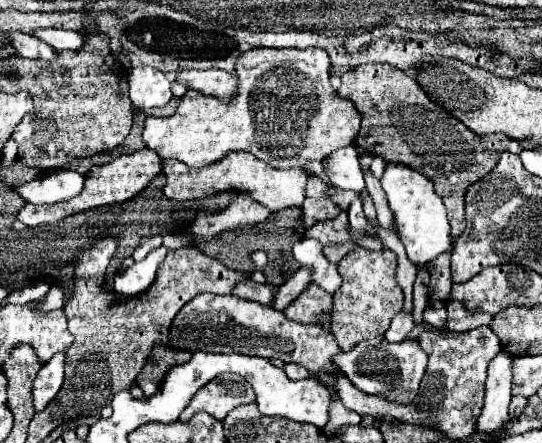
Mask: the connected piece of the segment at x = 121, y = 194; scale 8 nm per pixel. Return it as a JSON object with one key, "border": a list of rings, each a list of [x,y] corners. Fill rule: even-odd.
{"border":[[[148,147],[136,151],[136,153],[128,153],[128,155],[120,155],[114,161],[106,163],[106,165],[96,165],[88,171],[86,181],[84,181],[84,189],[78,197],[64,201],[64,203],[56,203],[50,207],[36,207],[26,203],[20,211],[18,211],[18,221],[22,221],[28,227],[36,227],[38,219],[46,219],[44,223],[52,223],[52,221],[60,221],[66,219],[70,215],[94,209],[94,207],[102,207],[102,205],[114,205],[114,203],[124,203],[128,199],[132,199],[134,195],[138,195],[158,173],[162,171],[162,159],[150,151]]]}

